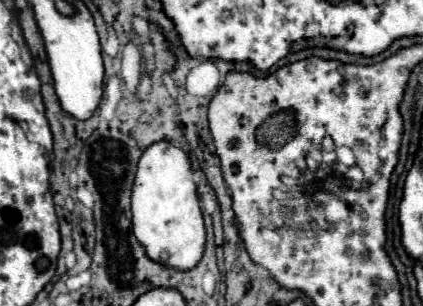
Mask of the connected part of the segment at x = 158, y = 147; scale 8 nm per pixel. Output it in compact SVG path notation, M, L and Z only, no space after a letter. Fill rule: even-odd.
M161 140L143 152L131 194L131 212L133 234L153 262L181 272L199 264L205 252L205 226L191 162L179 146Z

